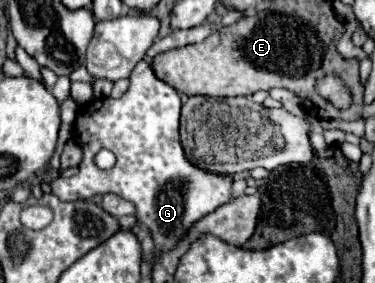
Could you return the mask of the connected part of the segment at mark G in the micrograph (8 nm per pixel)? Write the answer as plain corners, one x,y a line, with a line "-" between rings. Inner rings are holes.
148,60
136,64
128,80
130,86
122,98
92,100
84,110
78,110
78,144
84,150
80,172
70,178
60,176
52,182
52,192
64,202
88,200
108,192
134,202
136,218
152,232
158,248
156,254
162,254
186,236
200,216
206,216
230,200
232,178
204,172
186,160
178,136
180,94
156,78
-
102,148
116,156
116,164
110,170
100,170
94,164
94,156

